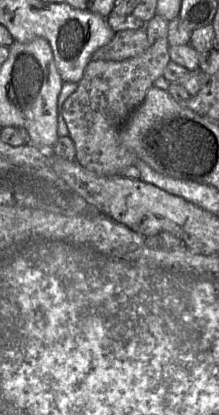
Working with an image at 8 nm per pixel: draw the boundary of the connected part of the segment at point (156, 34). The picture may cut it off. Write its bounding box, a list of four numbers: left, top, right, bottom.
[62,16,170,176]

